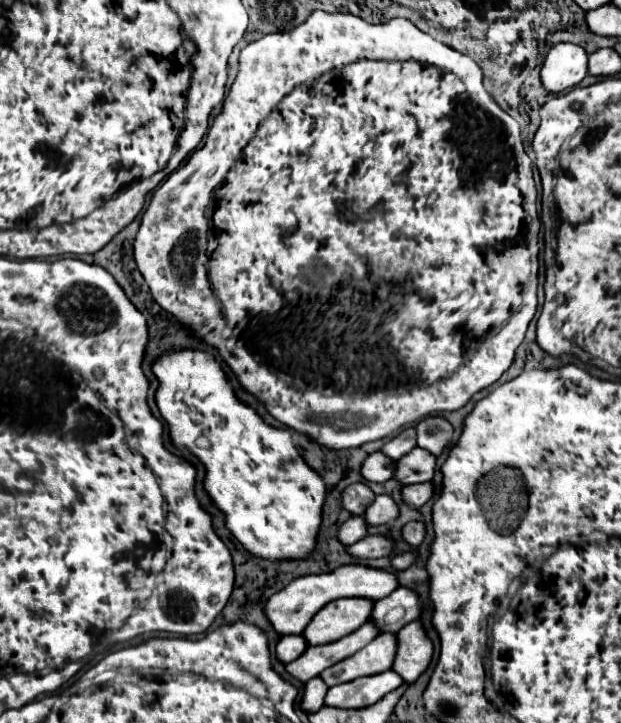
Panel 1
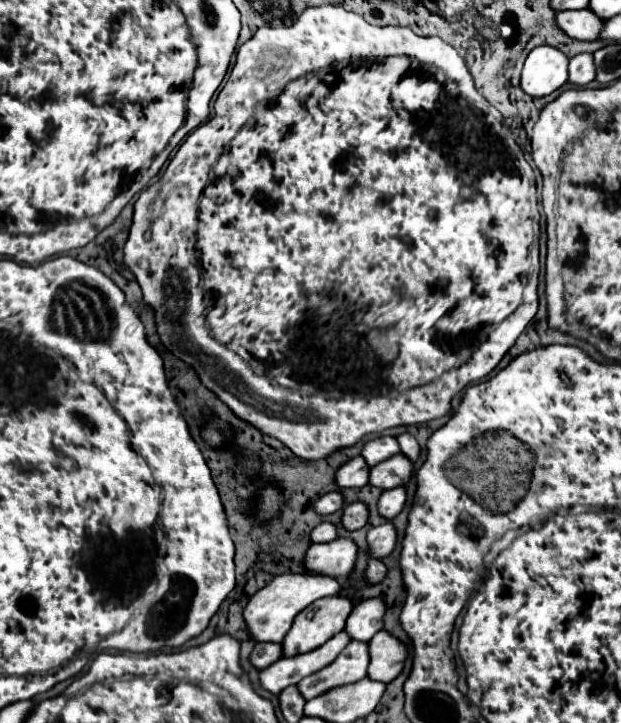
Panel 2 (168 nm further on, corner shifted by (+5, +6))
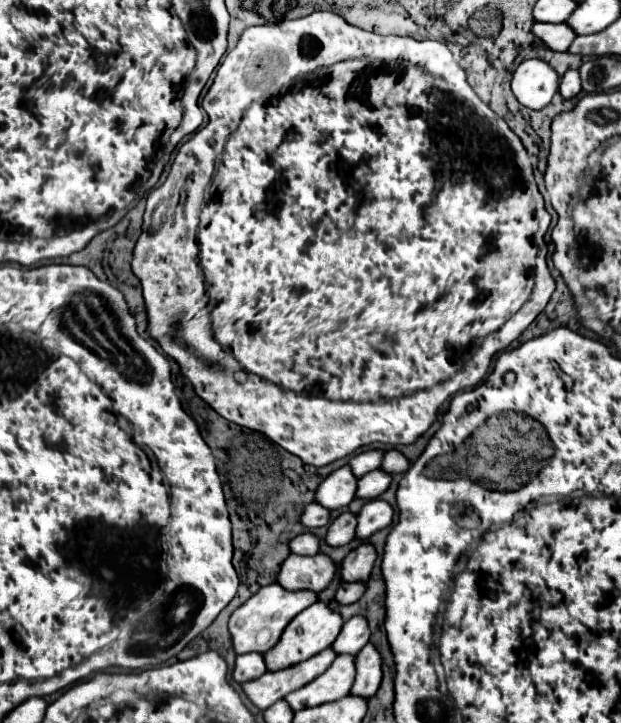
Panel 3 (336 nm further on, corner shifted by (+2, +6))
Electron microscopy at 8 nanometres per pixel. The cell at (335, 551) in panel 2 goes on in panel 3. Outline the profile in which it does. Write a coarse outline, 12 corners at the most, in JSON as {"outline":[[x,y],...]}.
{"outline":[[290,555],[278,573],[286,591],[322,591],[336,575],[326,555]]}

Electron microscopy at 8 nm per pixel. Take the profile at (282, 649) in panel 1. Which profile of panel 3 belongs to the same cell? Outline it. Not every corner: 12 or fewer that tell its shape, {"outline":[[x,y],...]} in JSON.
{"outline":[[260,653],[236,657],[232,679],[246,683],[266,673]]}

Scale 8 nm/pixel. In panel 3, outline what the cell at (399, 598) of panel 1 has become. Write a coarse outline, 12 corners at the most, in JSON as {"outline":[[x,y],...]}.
{"outline":[[364,617],[344,623],[332,643],[336,655],[356,655],[370,641]]}

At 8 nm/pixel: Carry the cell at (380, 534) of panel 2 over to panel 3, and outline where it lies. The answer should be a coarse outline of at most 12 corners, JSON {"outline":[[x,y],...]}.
{"outline":[[362,543],[340,563],[342,583],[370,577],[376,561],[372,545]]}

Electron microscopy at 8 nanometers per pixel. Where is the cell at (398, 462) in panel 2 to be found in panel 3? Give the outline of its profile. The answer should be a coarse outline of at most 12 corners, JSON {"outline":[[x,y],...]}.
{"outline":[[382,469],[358,479],[356,497],[376,499],[392,477]]}

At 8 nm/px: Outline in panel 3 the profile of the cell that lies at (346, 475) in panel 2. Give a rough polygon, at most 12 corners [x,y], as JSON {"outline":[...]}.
{"outline":[[350,467],[328,475],[314,501],[328,511],[346,507],[356,493]]}

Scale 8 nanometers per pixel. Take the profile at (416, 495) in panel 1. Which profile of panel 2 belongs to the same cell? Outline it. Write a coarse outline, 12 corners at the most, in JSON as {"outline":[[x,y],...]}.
{"outline":[[395,487],[379,497],[379,513],[393,519],[407,503],[407,489]]}

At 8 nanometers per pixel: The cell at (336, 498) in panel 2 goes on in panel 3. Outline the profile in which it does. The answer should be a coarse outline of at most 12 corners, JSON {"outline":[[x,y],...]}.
{"outline":[[316,503],[306,505],[300,521],[306,529],[324,527],[330,511]]}

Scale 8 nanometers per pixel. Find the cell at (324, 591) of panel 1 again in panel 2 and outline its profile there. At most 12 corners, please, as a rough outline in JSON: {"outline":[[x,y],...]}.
{"outline":[[283,573],[243,617],[255,641],[281,643],[313,601],[339,595],[327,575]]}

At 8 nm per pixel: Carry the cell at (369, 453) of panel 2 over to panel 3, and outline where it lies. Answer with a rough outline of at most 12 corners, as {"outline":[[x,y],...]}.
{"outline":[[370,449],[354,455],[350,465],[354,477],[378,469],[384,451]]}

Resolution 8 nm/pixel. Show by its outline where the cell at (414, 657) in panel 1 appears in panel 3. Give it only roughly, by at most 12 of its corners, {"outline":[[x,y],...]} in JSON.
{"outline":[[368,643],[356,657],[350,695],[372,697],[382,679],[380,653]]}

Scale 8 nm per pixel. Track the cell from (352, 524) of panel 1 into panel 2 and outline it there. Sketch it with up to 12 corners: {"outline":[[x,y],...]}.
{"outline":[[329,521],[311,531],[313,543],[327,543],[337,537],[337,527]]}

